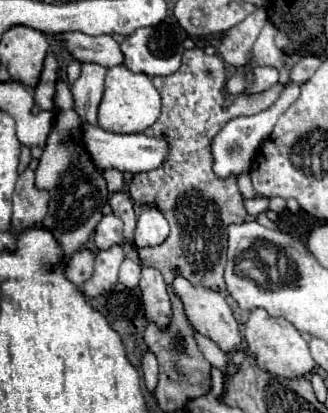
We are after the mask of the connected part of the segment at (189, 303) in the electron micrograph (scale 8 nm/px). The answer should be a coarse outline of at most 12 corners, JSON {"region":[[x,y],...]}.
{"region":[[176,276],[192,326],[220,350],[242,350],[240,326],[222,294]]}

